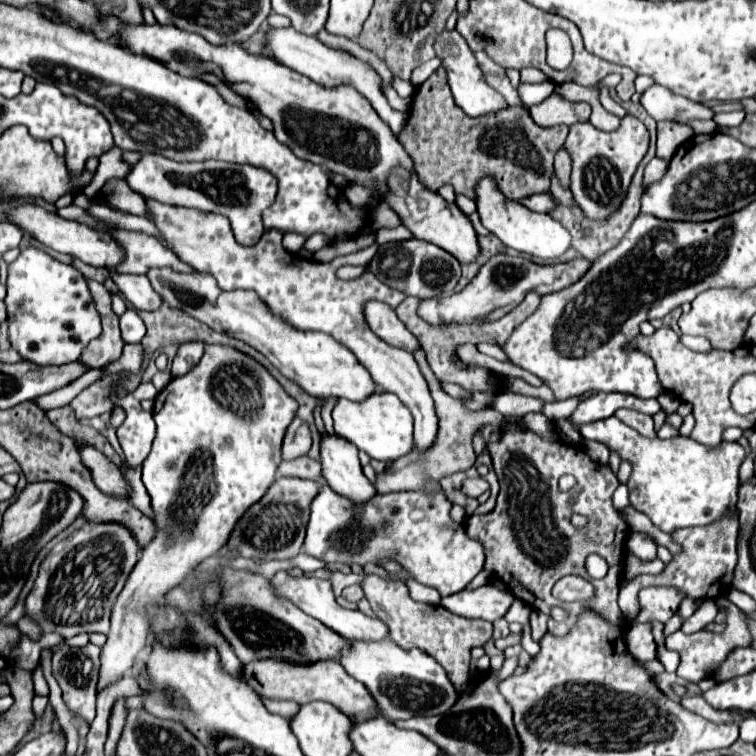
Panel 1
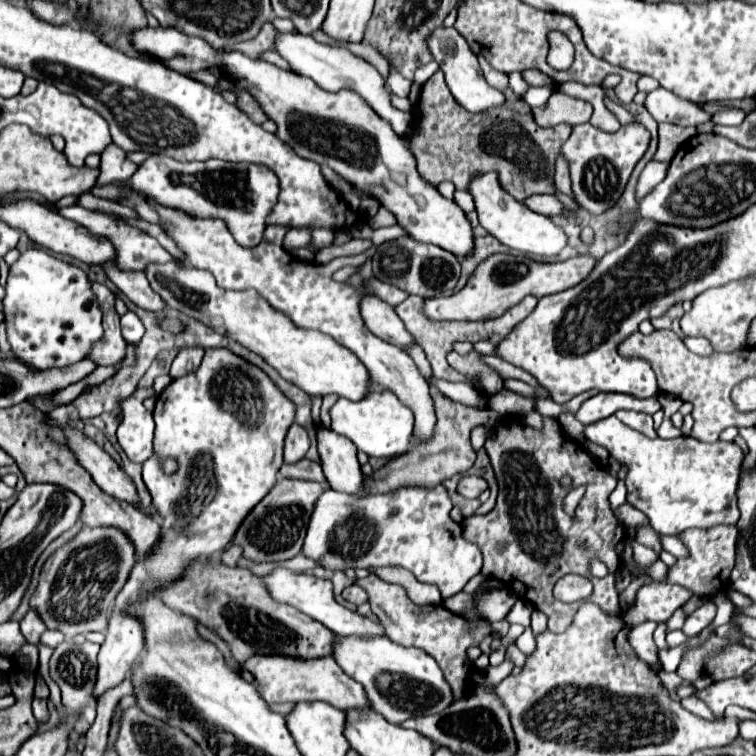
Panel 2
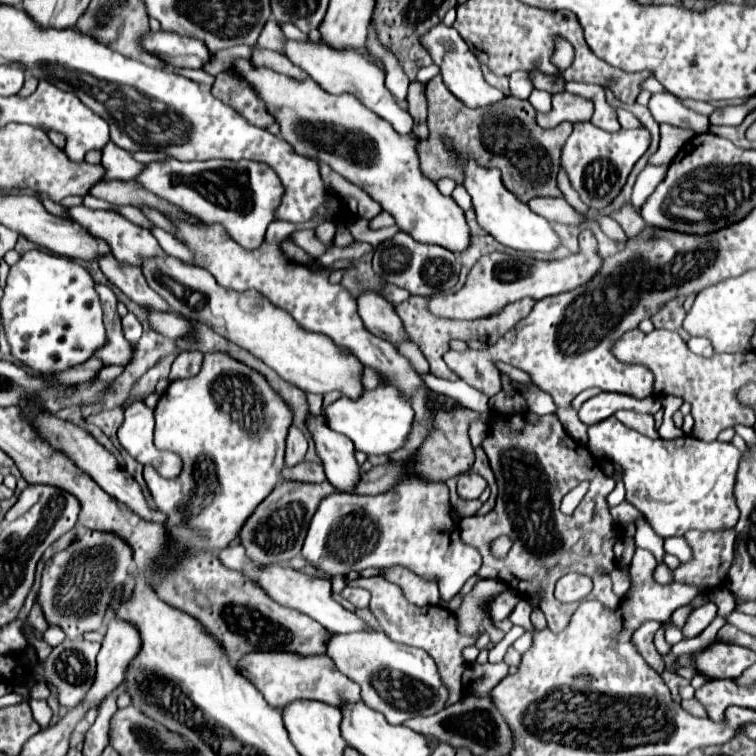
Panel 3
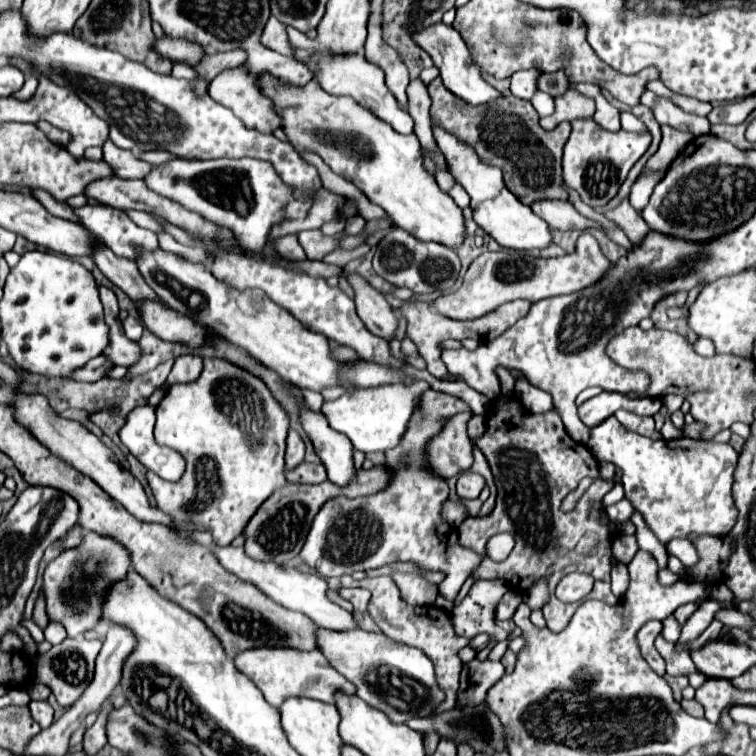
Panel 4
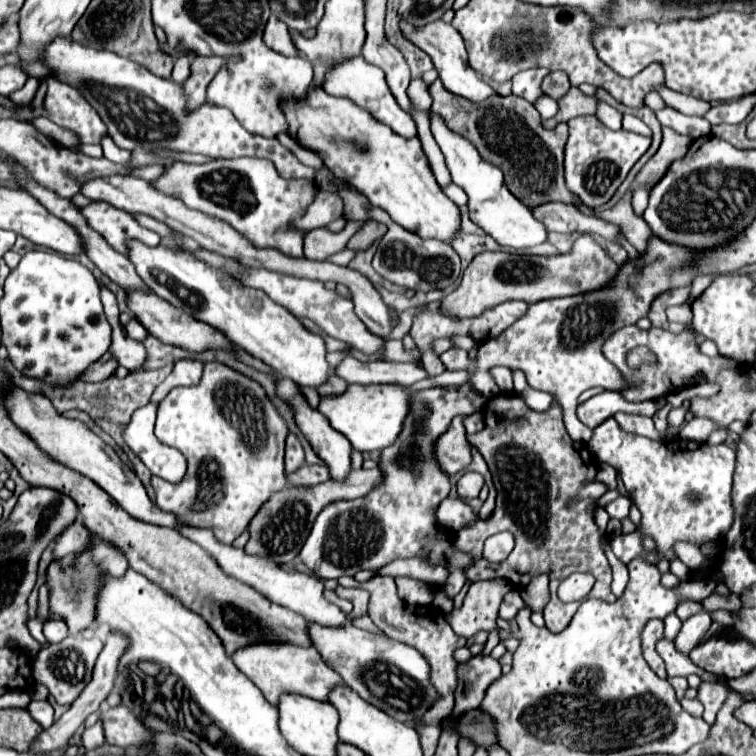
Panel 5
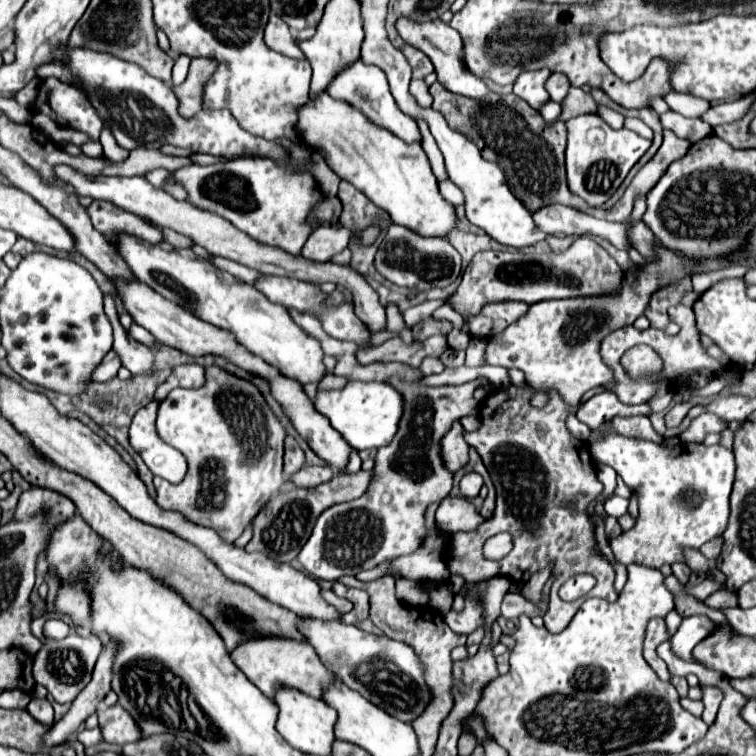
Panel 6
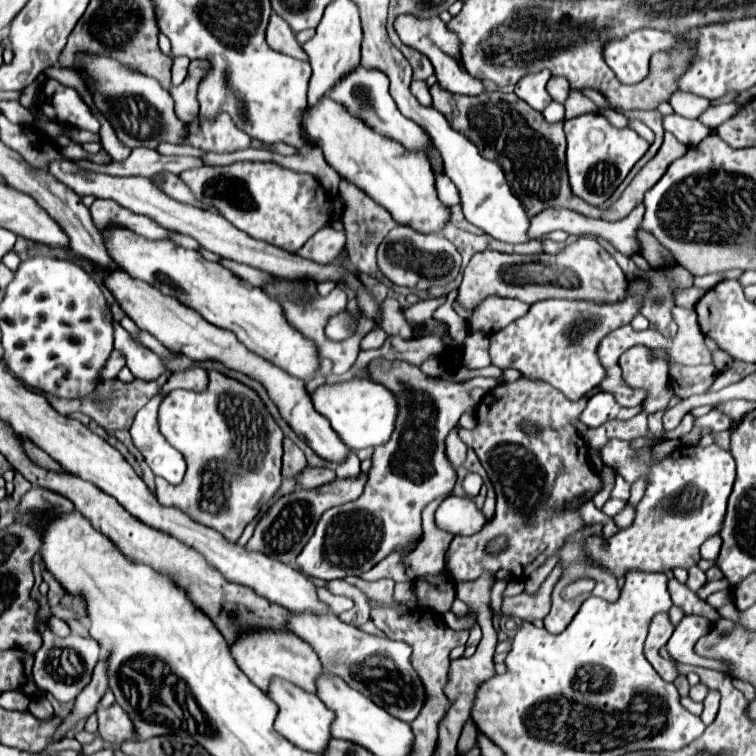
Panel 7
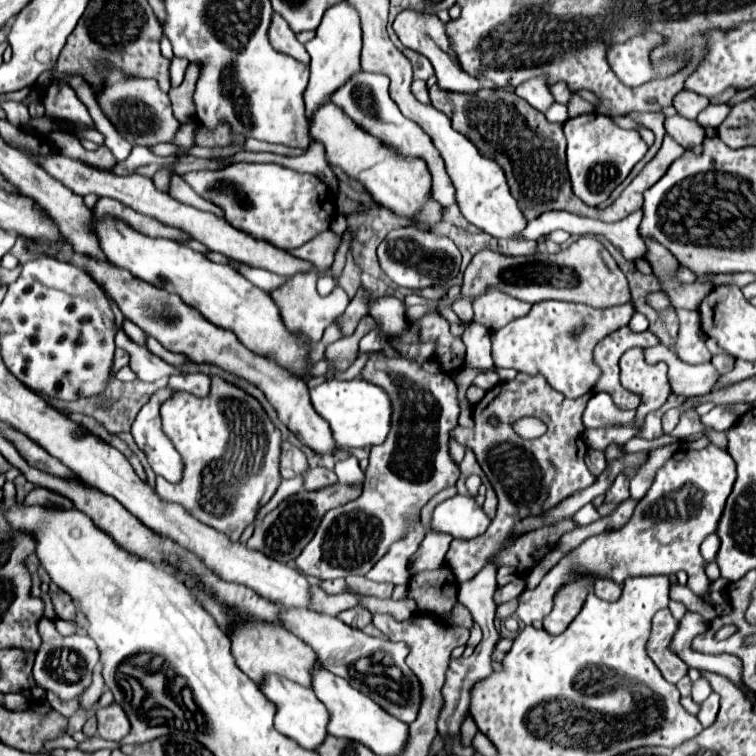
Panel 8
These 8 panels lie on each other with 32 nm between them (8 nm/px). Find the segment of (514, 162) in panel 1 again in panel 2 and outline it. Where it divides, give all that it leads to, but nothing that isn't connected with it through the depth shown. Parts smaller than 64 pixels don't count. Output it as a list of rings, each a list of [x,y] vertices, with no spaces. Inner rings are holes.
[[[436,72],[424,86],[422,86],[422,118],[416,120],[416,126],[420,130],[410,130],[408,140],[410,148],[418,160],[418,170],[424,176],[424,180],[432,182],[432,186],[438,186],[442,180],[450,180],[456,184],[456,188],[466,188],[466,180],[472,176],[472,172],[486,172],[496,170],[500,174],[500,184],[506,192],[514,194],[516,200],[524,202],[526,198],[534,194],[556,194],[554,188],[554,172],[556,172],[556,158],[560,154],[562,144],[568,140],[572,126],[570,124],[558,124],[554,128],[540,128],[534,122],[532,108],[524,100],[506,100],[498,108],[490,108],[484,112],[468,112],[452,100],[452,94],[448,92],[448,86],[444,84],[442,72]]]

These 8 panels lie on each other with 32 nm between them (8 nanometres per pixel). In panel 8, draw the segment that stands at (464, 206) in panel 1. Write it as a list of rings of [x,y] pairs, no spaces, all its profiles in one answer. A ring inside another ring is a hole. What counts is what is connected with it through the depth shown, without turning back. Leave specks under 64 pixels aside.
[[[358,72],[340,92],[334,92],[330,98],[344,114],[352,118],[352,122],[364,132],[376,136],[384,146],[392,148],[398,156],[406,158],[420,158],[428,164],[428,172],[432,176],[432,200],[436,200],[440,206],[450,206],[456,204],[454,200],[454,186],[452,180],[444,168],[444,160],[440,152],[434,148],[430,136],[412,120],[408,120],[396,106],[396,102],[388,94],[388,78],[382,74],[368,74],[368,72]]]

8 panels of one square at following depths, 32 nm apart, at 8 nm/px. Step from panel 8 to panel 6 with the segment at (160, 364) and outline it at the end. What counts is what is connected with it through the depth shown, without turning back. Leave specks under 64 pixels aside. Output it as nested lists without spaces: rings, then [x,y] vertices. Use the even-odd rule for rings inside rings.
[[[106,296],[104,298],[104,308],[106,314],[112,322],[114,328],[114,350],[118,352],[122,364],[132,372],[132,374],[140,374],[140,376],[150,376],[156,372],[154,368],[154,354],[148,346],[136,342],[128,330],[118,322],[118,314],[114,308],[114,298]]]

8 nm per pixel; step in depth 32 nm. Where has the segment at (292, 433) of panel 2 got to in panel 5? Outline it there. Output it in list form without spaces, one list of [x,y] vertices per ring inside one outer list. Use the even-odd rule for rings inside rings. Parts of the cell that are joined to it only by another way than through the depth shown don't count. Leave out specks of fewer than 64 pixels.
[[[288,434],[286,438],[286,474],[296,472],[304,464],[304,450],[294,434]]]

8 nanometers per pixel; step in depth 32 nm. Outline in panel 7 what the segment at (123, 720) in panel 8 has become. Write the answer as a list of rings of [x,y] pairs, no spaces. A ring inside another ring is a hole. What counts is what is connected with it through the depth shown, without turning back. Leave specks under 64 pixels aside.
[[[112,704],[110,708],[98,708],[96,716],[98,716],[98,734],[104,740],[122,744],[132,736],[132,722],[118,704]]]

